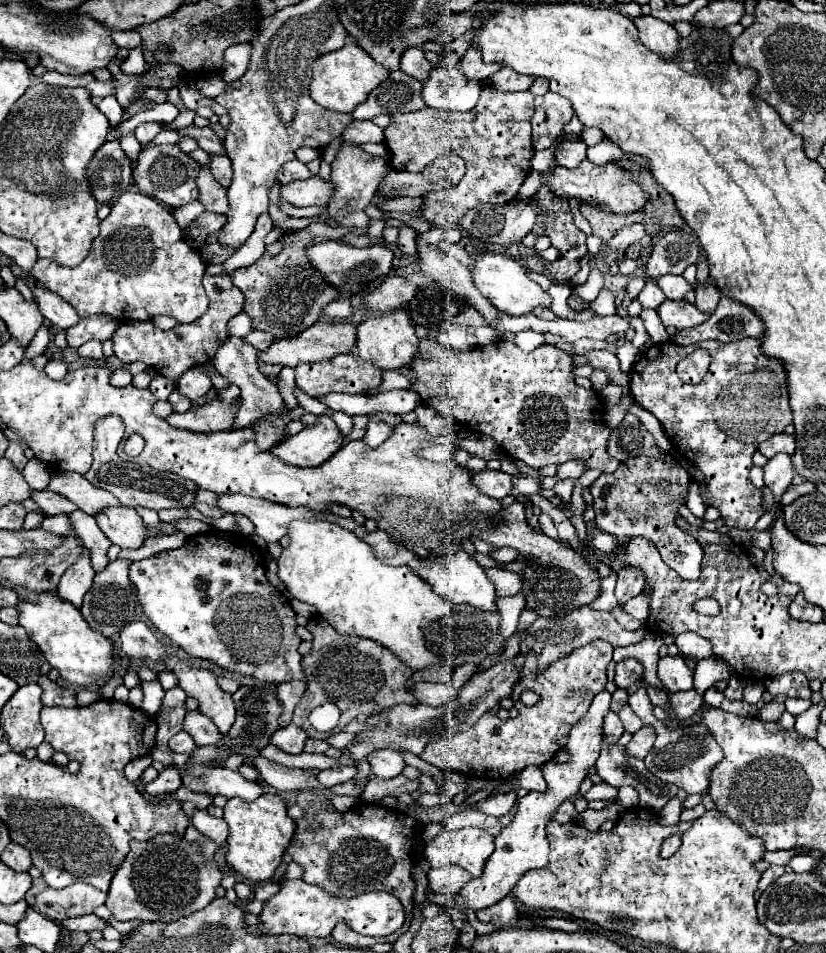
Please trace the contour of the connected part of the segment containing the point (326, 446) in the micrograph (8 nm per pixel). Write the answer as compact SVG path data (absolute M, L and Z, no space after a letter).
M320 416L316 424L306 426L296 436L288 436L270 452L286 464L320 466L342 448L344 436L330 416Z

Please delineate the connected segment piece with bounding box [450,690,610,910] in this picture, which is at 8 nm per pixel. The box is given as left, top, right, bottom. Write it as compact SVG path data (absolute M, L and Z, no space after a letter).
M604 690L604 692L594 696L586 716L580 720L580 724L576 724L570 730L568 744L566 744L566 750L570 754L568 762L556 764L556 766L552 766L552 762L546 762L542 766L544 778L548 782L546 792L542 792L542 794L530 794L528 792L526 796L518 798L516 814L510 820L510 824L504 826L502 832L496 836L496 850L488 858L482 876L472 878L466 884L466 888L462 888L458 900L450 902L452 908L470 906L470 908L478 910L478 908L486 908L490 904L496 904L498 900L502 900L502 896L508 896L512 892L514 884L520 880L520 876L524 872L534 870L534 868L544 868L548 864L550 844L548 844L548 836L546 836L546 824L554 818L558 808L580 790L580 784L584 782L590 768L598 760L600 740L602 740L602 720L604 720L608 710L610 710L610 692Z

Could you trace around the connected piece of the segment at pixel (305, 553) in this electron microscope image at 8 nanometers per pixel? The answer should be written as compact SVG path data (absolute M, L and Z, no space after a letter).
M294 520L288 526L288 538L290 544L278 560L278 576L294 598L316 606L318 614L324 616L334 630L372 638L398 654L398 658L402 658L414 670L422 670L428 664L480 666L488 654L502 652L506 642L502 642L498 636L500 616L478 612L478 608L472 608L470 604L452 604L450 600L444 600L426 580L410 572L408 566L388 566L380 562L374 556L374 550L354 532L330 520Z

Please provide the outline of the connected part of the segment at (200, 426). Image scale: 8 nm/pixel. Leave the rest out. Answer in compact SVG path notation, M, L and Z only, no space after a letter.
M212 400L204 406L194 406L184 414L170 414L166 420L174 428L186 428L194 434L214 434L230 430L230 416L234 416L234 408L238 402L234 402L230 408L222 406L220 400Z

